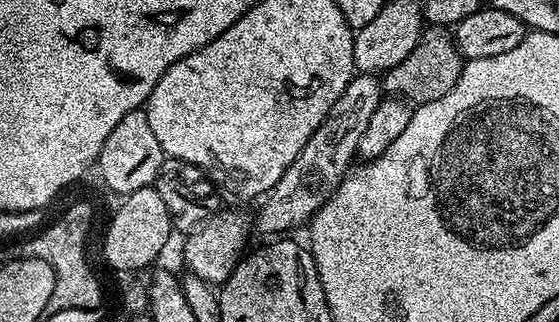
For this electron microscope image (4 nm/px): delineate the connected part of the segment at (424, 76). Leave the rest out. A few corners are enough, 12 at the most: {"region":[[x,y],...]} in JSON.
{"region":[[424,29],[417,48],[382,75],[383,93],[441,100],[465,59],[452,31]]}

